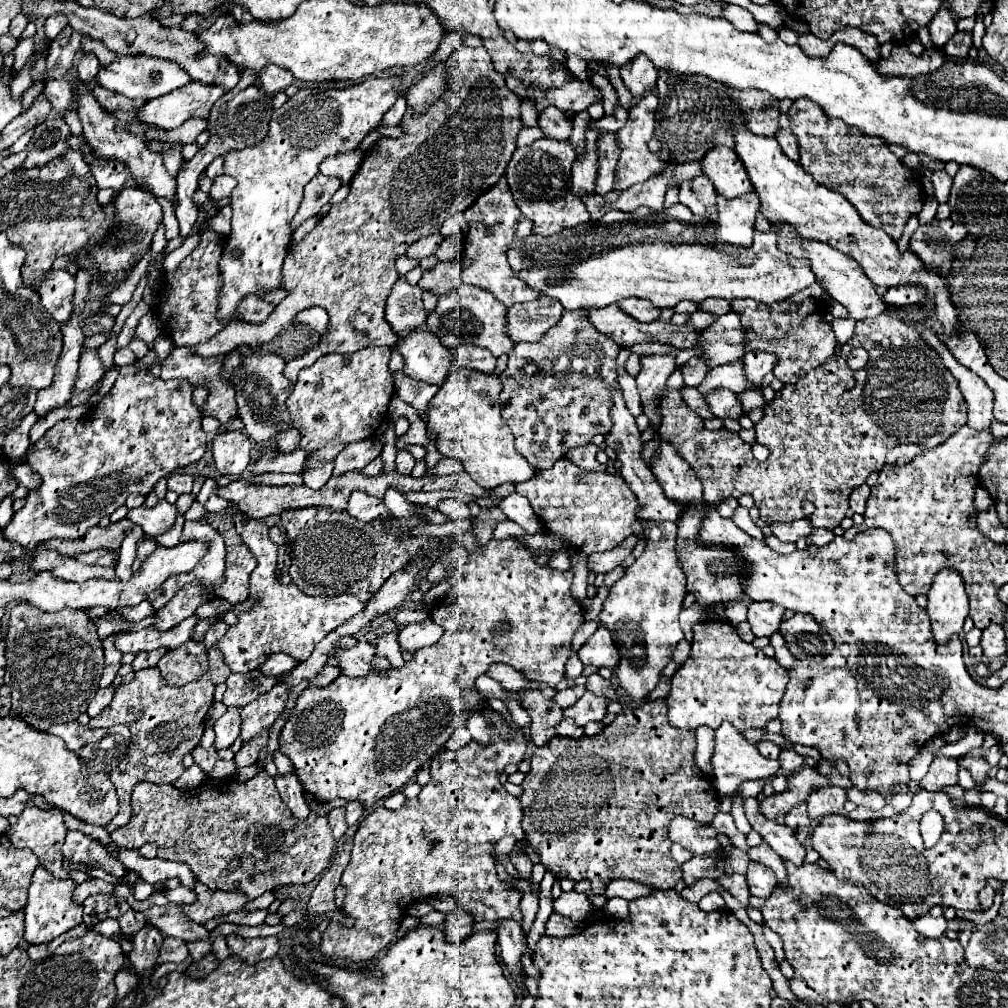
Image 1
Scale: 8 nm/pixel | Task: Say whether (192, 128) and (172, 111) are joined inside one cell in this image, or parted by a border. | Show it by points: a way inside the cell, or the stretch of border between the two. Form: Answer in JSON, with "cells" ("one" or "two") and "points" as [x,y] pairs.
{"cells":"two","points":[[146,127],[153,126],[155,128],[171,131],[174,129],[179,129],[186,121],[188,121],[188,119],[204,118],[205,120],[207,120]]}

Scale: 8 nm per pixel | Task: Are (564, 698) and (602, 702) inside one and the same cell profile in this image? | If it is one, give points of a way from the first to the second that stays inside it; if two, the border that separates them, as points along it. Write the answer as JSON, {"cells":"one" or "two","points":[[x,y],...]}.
{"cells":"two","points":[[562,708],[574,705],[574,703],[576,703],[576,701],[578,701],[578,699],[580,699],[580,697],[582,697],[582,695],[587,690]]}

